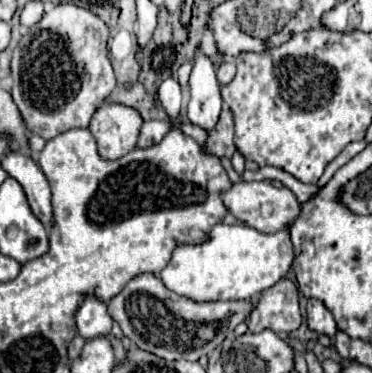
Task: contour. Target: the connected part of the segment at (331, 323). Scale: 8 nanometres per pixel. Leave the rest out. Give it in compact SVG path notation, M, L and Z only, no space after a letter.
M308 299L308 327L316 333L322 333L322 335L328 335L330 339L334 339L338 327L336 327L336 321L332 317L332 313L328 313L328 309L324 305L320 305L320 301L312 301Z

